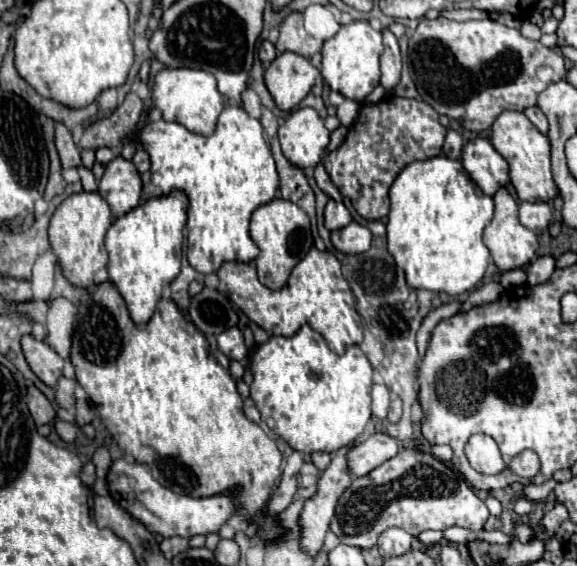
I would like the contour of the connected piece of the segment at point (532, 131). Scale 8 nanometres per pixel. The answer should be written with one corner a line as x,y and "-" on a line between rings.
504,112
492,124
490,142
494,148
506,158
510,166
510,180
516,188
520,200
526,202
552,202
558,188
550,174
550,142
548,136
542,134
538,128
522,112

